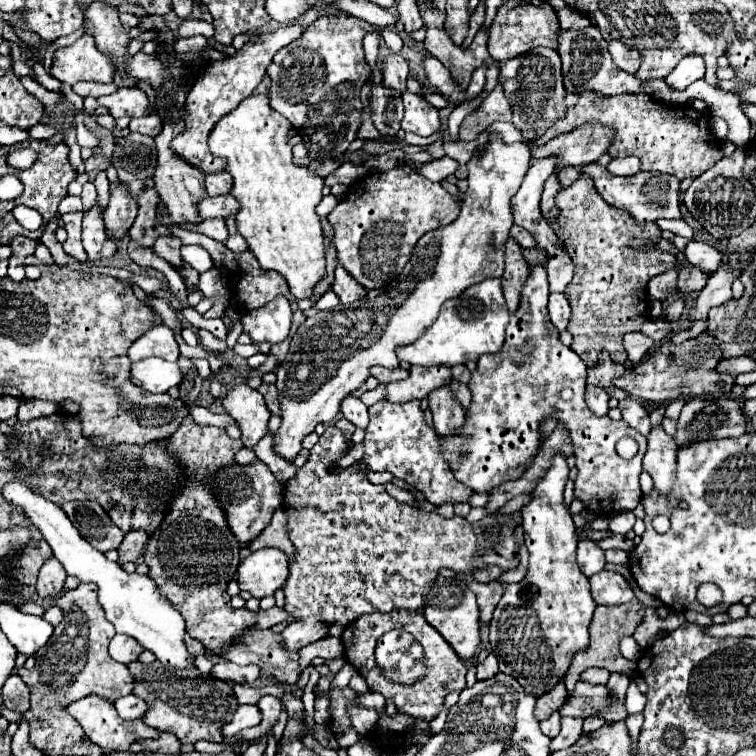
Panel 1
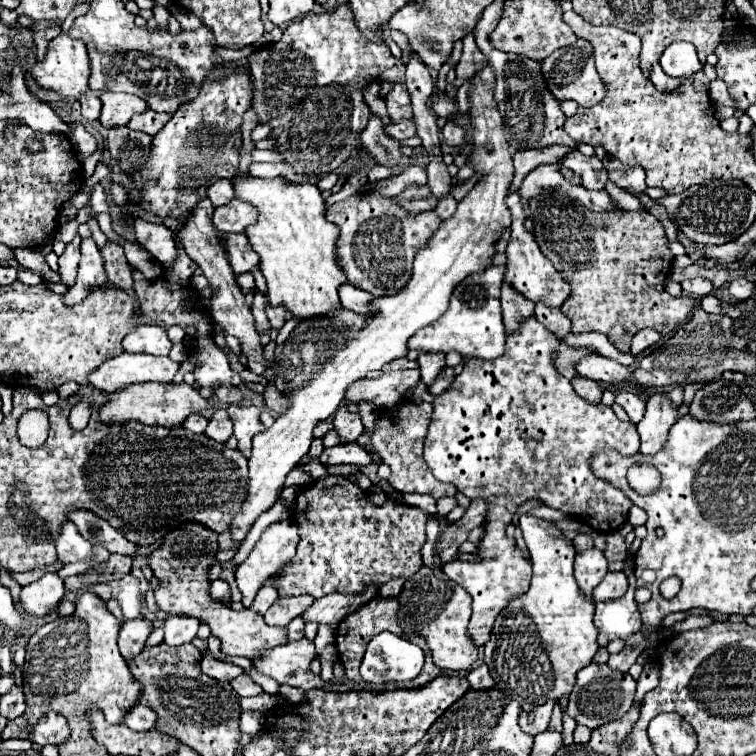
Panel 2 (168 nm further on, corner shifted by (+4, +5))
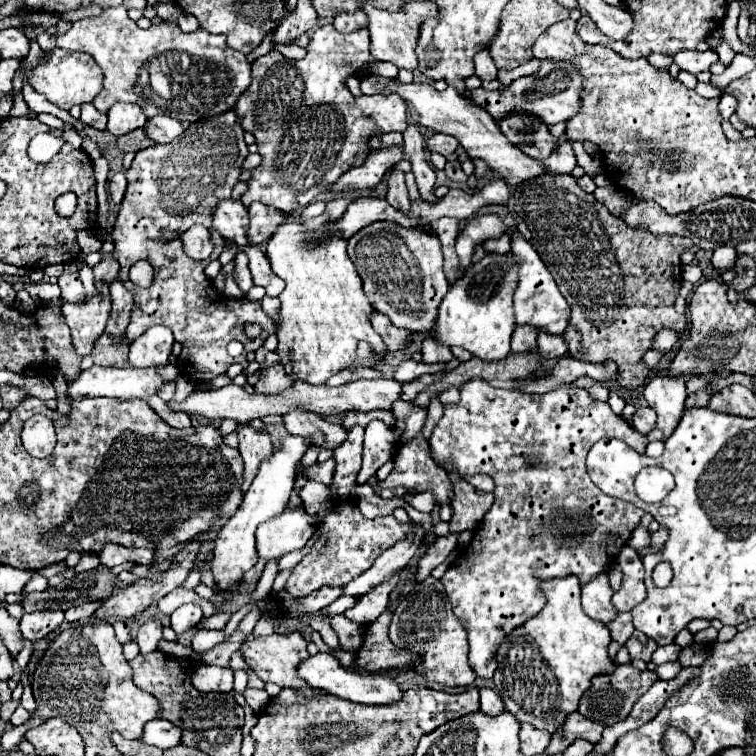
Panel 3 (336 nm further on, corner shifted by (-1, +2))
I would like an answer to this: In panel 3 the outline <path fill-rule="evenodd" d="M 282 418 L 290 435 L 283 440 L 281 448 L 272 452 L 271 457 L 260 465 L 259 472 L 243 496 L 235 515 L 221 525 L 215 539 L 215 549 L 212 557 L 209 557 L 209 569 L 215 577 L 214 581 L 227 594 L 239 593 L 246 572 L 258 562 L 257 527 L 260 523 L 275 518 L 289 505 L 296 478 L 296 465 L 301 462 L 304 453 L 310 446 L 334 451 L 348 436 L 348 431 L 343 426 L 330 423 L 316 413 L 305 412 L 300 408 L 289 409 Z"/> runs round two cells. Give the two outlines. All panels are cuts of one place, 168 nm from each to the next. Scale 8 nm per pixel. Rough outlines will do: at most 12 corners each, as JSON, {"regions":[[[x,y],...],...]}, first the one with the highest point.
{"regions":[[[289,409],[287,432],[311,447],[334,451],[348,436],[316,413]],[[288,435],[260,465],[209,557],[214,581],[239,593],[259,555],[256,530],[283,512],[310,448]]]}

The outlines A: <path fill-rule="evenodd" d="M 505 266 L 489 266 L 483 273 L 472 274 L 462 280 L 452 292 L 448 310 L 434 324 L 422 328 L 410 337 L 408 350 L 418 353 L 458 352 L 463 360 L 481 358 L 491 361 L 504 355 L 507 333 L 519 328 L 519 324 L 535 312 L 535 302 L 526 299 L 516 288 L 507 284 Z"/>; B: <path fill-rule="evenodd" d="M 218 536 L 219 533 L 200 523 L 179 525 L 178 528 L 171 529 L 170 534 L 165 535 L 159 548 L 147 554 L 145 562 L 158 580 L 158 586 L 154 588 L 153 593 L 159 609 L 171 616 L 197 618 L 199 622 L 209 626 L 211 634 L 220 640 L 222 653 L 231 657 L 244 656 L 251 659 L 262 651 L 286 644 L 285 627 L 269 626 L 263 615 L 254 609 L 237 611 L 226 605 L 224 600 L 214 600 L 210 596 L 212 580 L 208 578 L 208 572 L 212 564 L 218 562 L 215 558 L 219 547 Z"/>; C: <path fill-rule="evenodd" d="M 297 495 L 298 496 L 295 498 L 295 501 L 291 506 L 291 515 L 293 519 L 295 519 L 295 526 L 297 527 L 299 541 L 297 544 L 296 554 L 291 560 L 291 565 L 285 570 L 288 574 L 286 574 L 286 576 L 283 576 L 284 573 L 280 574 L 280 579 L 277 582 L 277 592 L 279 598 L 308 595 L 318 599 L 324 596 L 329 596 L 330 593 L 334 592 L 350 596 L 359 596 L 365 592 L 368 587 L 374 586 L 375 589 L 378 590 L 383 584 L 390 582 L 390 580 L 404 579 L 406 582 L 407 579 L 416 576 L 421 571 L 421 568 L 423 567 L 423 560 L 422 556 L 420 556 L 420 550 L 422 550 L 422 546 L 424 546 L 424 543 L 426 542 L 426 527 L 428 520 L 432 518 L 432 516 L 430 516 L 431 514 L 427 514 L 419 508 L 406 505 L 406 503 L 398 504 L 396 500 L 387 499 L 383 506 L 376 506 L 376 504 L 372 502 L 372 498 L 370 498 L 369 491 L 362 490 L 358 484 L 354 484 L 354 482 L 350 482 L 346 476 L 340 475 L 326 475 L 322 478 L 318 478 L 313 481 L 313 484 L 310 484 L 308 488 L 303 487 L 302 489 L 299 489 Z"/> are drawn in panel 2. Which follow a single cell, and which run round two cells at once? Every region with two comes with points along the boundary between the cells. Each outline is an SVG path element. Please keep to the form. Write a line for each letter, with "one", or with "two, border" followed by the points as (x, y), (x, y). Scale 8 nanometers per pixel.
A: two, border (504, 280), (500, 286), (499, 300), (502, 322), (507, 332)
B: one
C: one

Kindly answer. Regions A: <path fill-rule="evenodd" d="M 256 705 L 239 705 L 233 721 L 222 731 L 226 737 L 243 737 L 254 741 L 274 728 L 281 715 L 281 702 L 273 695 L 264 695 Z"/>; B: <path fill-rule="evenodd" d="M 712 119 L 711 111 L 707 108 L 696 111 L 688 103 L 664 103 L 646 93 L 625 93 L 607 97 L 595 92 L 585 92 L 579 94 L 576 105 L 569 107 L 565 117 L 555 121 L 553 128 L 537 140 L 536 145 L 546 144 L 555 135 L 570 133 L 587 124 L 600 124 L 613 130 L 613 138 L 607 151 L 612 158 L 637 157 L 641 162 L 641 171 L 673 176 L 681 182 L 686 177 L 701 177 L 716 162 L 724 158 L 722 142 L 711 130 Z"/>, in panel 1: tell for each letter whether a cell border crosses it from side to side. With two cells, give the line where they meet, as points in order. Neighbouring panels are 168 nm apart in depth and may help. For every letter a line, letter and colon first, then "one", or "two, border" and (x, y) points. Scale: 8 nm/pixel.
A: two, border (257, 705), (262, 719), (257, 725), (249, 727), (237, 735)
B: one

